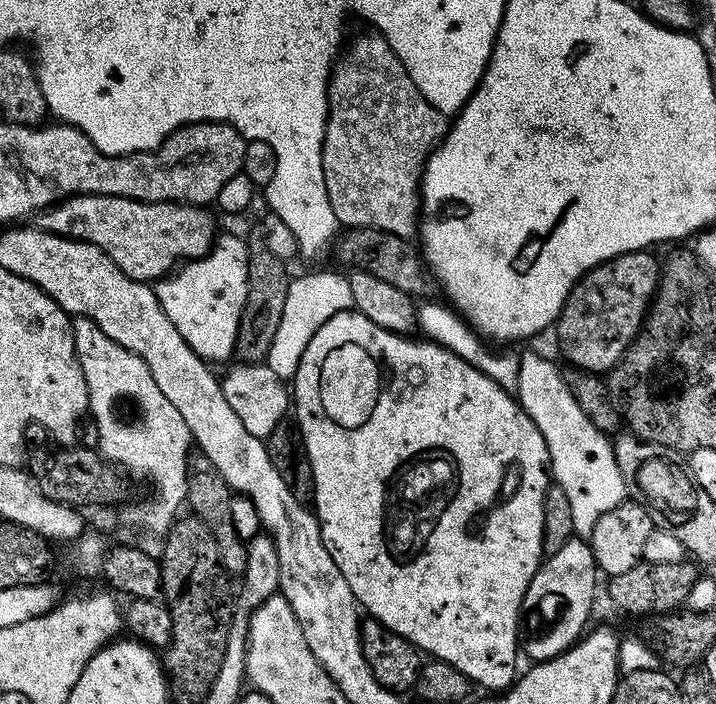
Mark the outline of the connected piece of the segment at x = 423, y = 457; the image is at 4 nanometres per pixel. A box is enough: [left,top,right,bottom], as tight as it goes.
[380,444,464,512]

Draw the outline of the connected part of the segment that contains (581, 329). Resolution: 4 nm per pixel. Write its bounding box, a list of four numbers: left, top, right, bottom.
[554,250,662,374]

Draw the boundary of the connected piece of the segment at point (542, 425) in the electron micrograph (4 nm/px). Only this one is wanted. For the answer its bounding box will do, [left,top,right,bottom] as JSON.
[518,356,628,537]

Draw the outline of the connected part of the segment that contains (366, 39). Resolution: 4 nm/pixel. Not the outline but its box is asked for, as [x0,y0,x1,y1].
[322,30,450,238]

